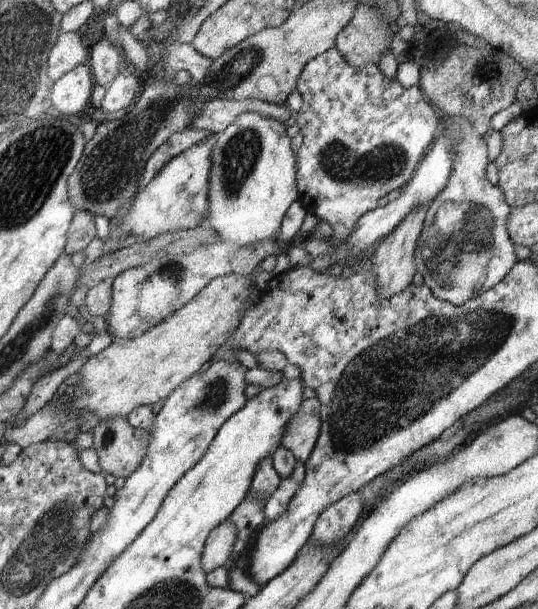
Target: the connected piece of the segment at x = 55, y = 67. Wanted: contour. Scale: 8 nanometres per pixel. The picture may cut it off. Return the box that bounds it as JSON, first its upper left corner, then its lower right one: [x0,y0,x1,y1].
[47,33,89,82]

